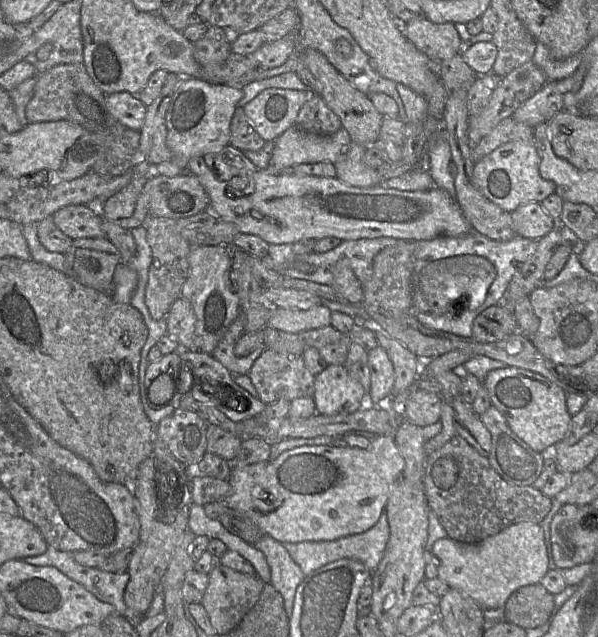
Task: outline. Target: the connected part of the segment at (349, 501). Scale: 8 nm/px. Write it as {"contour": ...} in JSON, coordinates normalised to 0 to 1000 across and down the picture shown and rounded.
{"contour":[[[632,684],[612,705],[587,703],[560,699],[503,700],[475,708],[462,719],[446,725],[415,728],[410,732],[390,732],[380,752],[385,761],[385,774],[368,786],[346,790],[341,802],[349,813],[366,810],[375,797],[388,797],[410,805],[438,832],[468,852],[502,852],[515,849],[554,849],[582,840],[599,838],[624,827],[642,804],[654,766],[669,752],[677,736],[677,722],[661,694],[661,684]]]}

